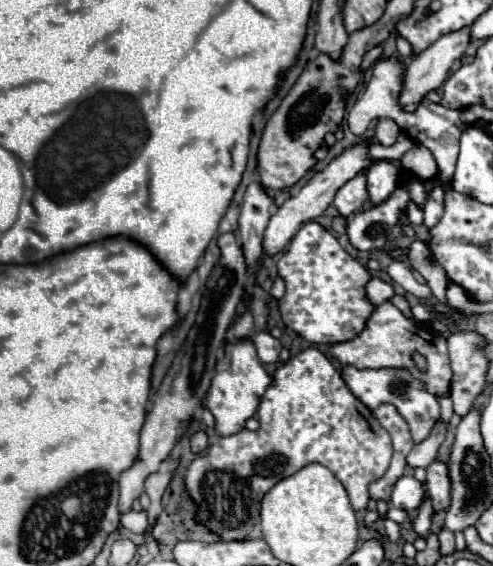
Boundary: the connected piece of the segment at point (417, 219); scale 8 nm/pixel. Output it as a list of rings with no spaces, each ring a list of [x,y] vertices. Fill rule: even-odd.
[[[411,201],[407,207],[407,217],[410,223],[419,225],[423,223],[424,211]]]

